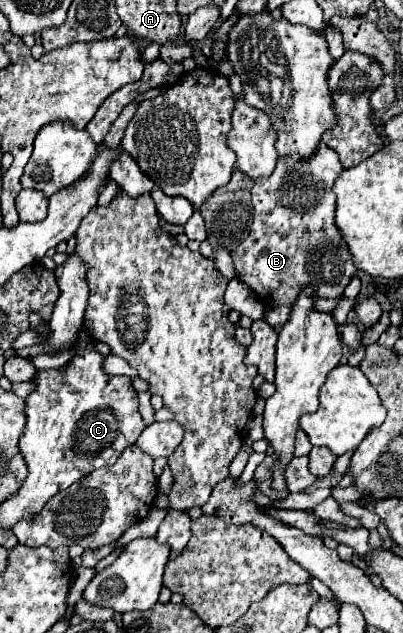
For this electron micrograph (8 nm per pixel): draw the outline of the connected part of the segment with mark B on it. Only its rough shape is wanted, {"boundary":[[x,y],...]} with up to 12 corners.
{"boundary":[[337,153],[287,155],[255,181],[231,251],[263,305],[341,297],[355,275],[335,227]]}

